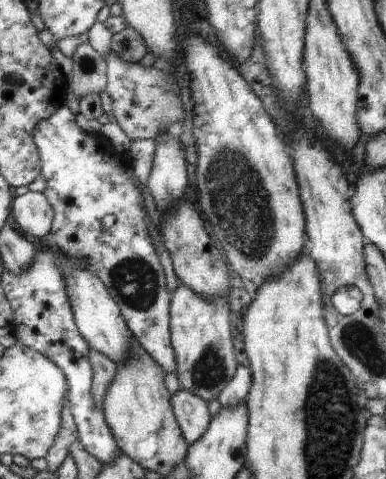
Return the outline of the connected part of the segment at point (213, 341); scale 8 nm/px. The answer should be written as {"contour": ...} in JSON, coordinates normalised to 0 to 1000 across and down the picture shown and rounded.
{"contour":[[[472,591],[448,610],[446,687],[448,716],[459,731],[466,808],[523,829],[539,839],[560,833],[580,816],[593,795],[611,783],[606,720],[591,683],[591,637],[585,618],[565,628],[534,628],[534,620]]]}

